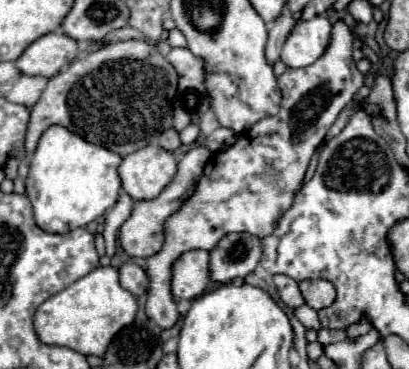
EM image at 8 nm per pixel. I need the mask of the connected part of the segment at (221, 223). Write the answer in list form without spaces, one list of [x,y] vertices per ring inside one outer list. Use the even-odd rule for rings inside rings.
[[[336,22],[330,50],[326,50],[318,62],[298,68],[298,72],[288,72],[290,68],[286,68],[286,72],[278,76],[278,88],[282,92],[280,112],[262,118],[250,130],[238,134],[230,148],[212,154],[194,194],[180,206],[180,210],[168,216],[162,228],[162,248],[146,258],[146,272],[150,276],[146,314],[160,328],[172,328],[180,318],[170,286],[172,264],[184,252],[194,248],[214,250],[230,232],[248,232],[266,238],[278,226],[282,214],[292,206],[296,194],[302,190],[312,154],[338,114],[364,86],[364,76],[352,60],[352,50],[354,36],[350,28],[344,22]]]

